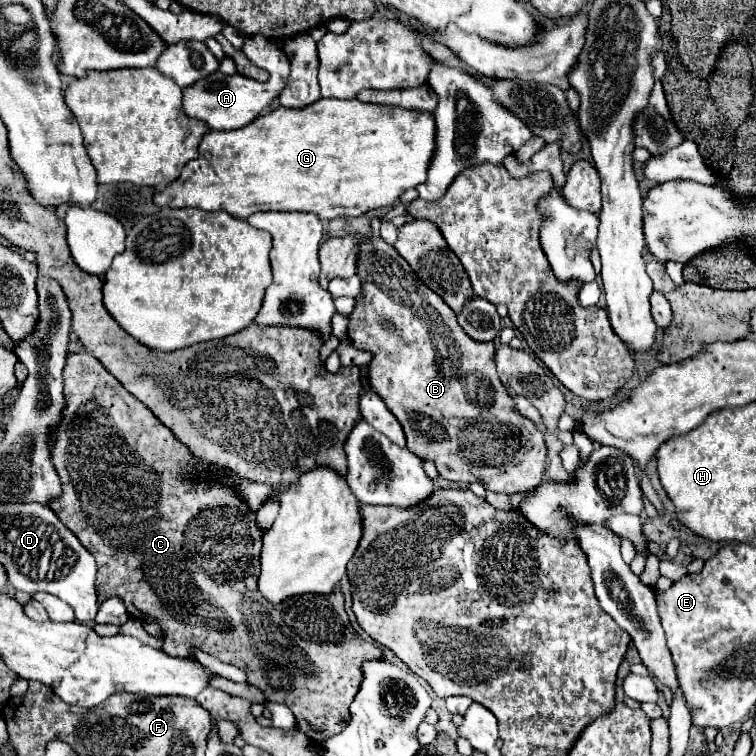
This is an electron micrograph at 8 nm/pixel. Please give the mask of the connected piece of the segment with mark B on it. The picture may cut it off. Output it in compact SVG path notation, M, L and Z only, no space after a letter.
M368 237L360 243L356 273L362 277L362 289L366 295L350 315L348 337L356 349L374 355L370 363L370 385L402 423L408 449L420 459L434 461L440 477L452 483L478 481L484 489L506 495L524 495L536 489L546 471L548 447L542 441L536 423L516 411L512 397L498 381L494 361L496 343L472 341L472 337L460 329L456 313L442 301L442 297L428 289L396 249L380 237Z

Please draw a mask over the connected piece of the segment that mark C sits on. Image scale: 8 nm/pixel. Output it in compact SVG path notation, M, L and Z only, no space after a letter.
M68 353L68 361L66 361L66 367L64 367L64 397L66 397L66 407L64 407L64 411L62 411L62 417L64 417L64 419L62 419L62 423L60 423L60 427L58 427L58 437L56 437L56 443L54 443L54 449L52 449L52 461L54 461L54 467L56 467L58 475L60 475L60 481L62 481L62 497L56 499L56 501L52 501L50 507L52 507L52 511L60 517L60 521L80 539L80 543L96 557L96 563L98 563L98 575L96 575L98 601L102 603L104 599L116 595L116 597L120 597L120 599L124 601L124 605L126 605L130 617L136 617L136 619L142 619L142 621L154 621L154 623L158 623L158 625L162 627L162 631L166 633L166 637L164 637L164 651L166 651L168 655L172 655L172 657L182 657L182 653L188 653L188 649L190 649L192 645L196 645L196 647L200 647L202 651L206 651L206 653L218 657L220 661L230 663L230 665L242 669L242 671L246 673L246 677L248 677L248 683L254 685L254 687L258 687L258 689L264 693L266 701L284 703L284 705L294 713L294 717L296 717L296 727L298 727L300 731L304 731L306 737L310 737L314 743L320 743L320 741L324 741L324 739L328 739L328 737L338 735L338 733L348 725L348 717L350 717L348 707L350 707L350 703L352 703L354 697L356 697L356 689L360 689L360 665L364 665L364 661L380 661L380 659L382 659L380 647L378 647L378 645L366 643L366 641L352 629L352 625L350 625L350 621L348 621L348 615L346 615L346 611L344 611L344 595L342 595L340 591L334 591L334 593L330 593L330 595L302 595L302 597L286 599L286 601L282 601L282 605L272 607L272 605L258 593L258 589L256 589L256 579L258 579L258 573L260 573L260 547L262 547L262 537L260 537L260 531L258 531L258 527L256 527L256 515L254 515L230 489L224 489L224 485L208 483L204 477L194 479L196 467L198 467L198 465L204 467L204 465L208 465L208 463L204 463L202 459L196 459L196 457L188 451L188 447L186 447L184 443L180 443L180 441L176 439L176 435L174 435L168 427L164 427L164 423L158 421L158 417L156 417L152 411L148 411L144 403L140 403L132 393L128 393L128 391L122 387L122 383L120 383L114 375L110 375L110 373L102 367L102 363L96 361L96 357L92 357L90 353L76 353L76 355L70 355L70 353Z

